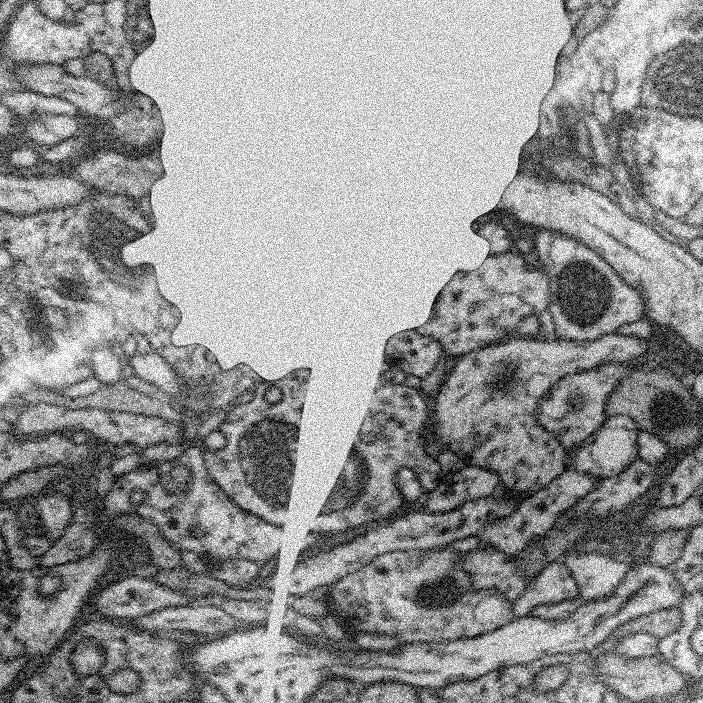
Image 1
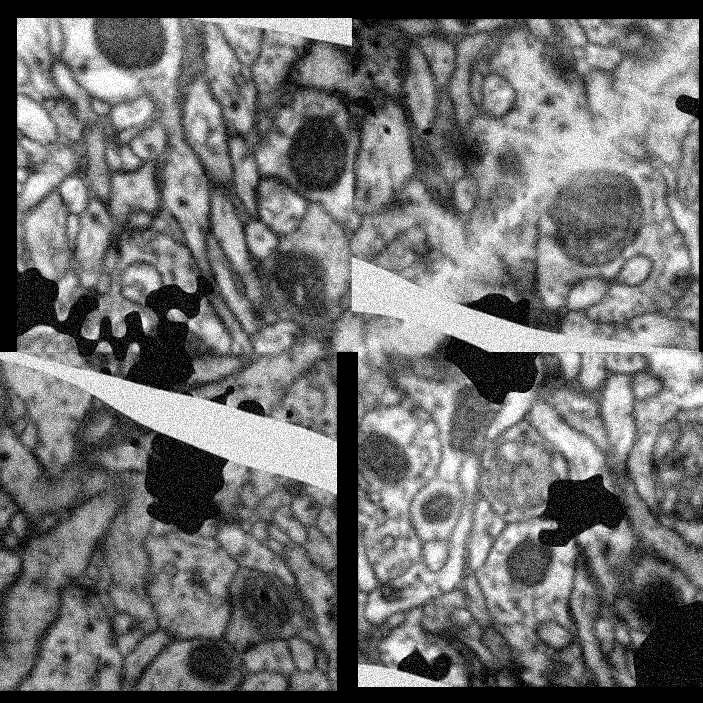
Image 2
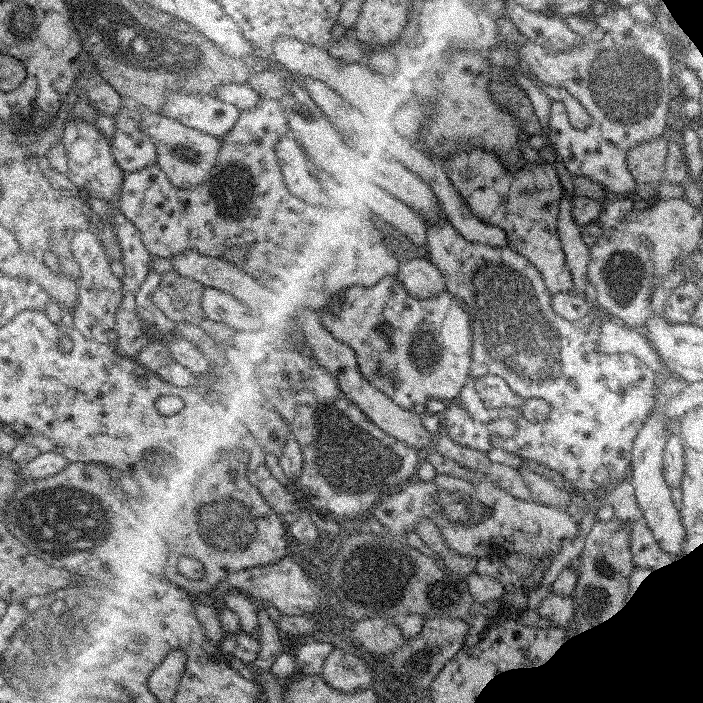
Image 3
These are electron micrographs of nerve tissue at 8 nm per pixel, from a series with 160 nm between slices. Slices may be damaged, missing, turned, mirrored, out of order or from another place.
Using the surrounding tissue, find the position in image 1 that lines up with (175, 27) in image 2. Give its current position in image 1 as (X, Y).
(443, 548)

